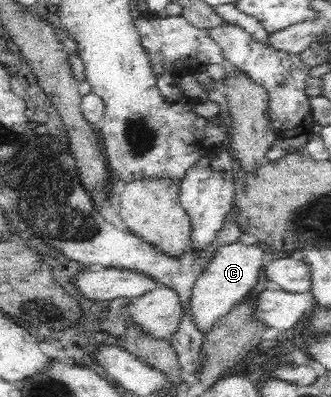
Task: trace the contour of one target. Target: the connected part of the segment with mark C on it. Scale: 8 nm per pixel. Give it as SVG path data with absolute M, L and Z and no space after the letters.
M237 242L221 247L208 263L205 272L196 280L189 299L189 315L194 326L203 335L212 331L221 317L254 293L253 287L259 281L259 273L265 271L263 249L259 249L259 245L245 245Z

